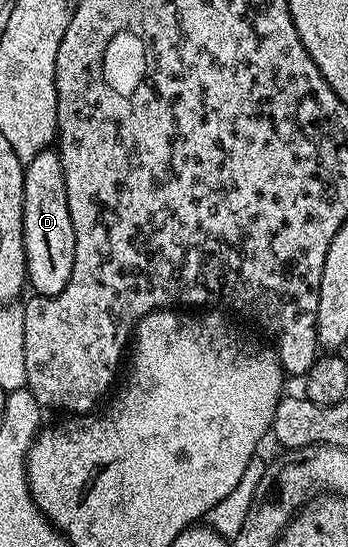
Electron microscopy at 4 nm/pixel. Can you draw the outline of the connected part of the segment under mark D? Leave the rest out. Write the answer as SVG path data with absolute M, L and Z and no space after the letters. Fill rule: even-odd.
M50 148L39 152L35 160L25 166L25 183L23 184L25 199L23 200L23 234L25 236L25 272L28 285L33 286L34 295L42 299L54 298L63 288L67 288L67 280L71 280L71 272L75 264L75 228L71 224L71 208L67 208L67 184L63 176L63 164L56 149Z

